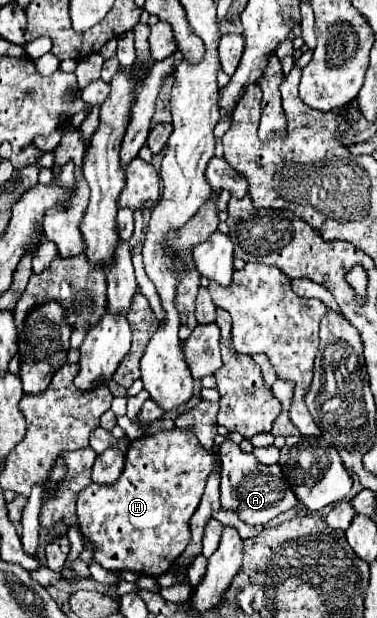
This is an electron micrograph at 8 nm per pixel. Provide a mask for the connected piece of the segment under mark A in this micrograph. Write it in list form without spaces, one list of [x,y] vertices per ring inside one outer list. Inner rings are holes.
[[[225,442],[219,446],[221,458],[221,506],[235,510],[245,524],[267,524],[281,512],[297,504],[295,494],[291,492],[279,464],[265,466],[255,460],[253,454],[245,454],[235,442]]]

